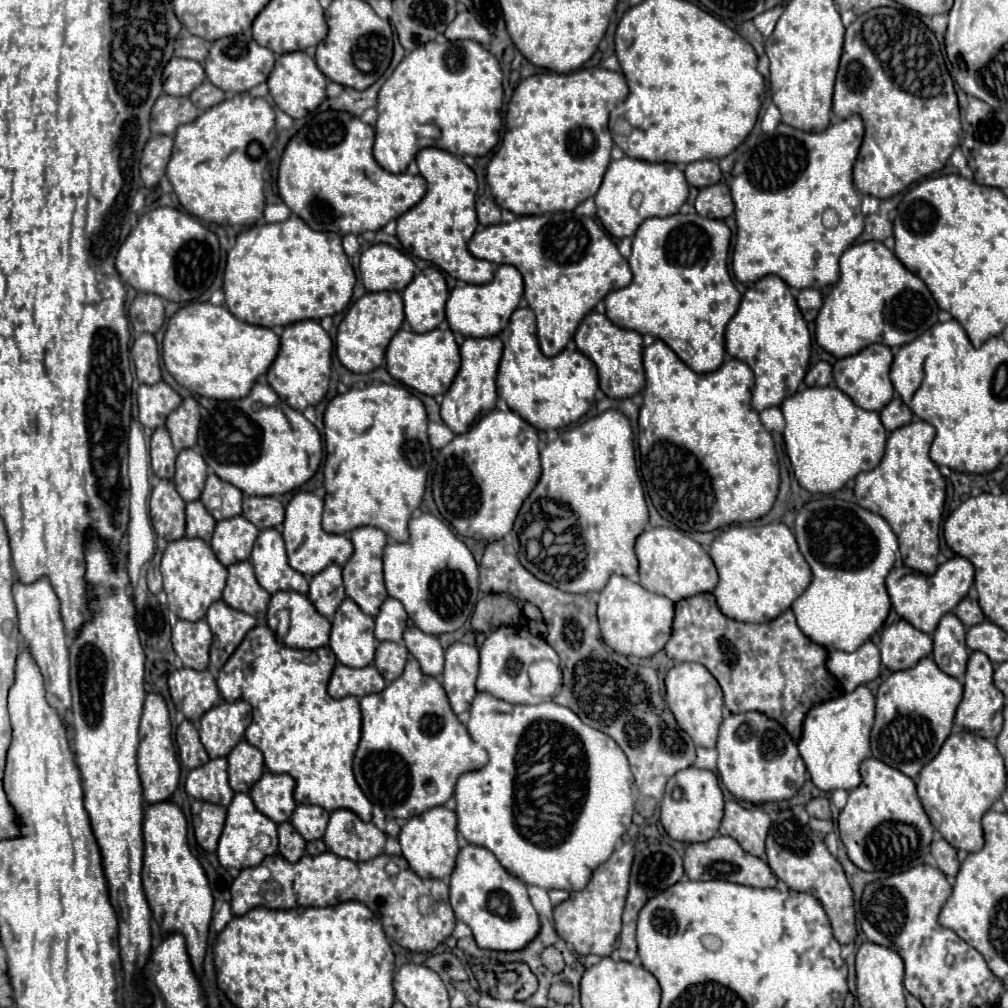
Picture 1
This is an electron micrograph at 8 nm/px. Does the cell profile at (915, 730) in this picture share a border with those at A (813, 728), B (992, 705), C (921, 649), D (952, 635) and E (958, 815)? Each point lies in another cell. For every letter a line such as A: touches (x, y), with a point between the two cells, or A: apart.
A: touches (872, 725)
B: touches (959, 703)
C: touches (910, 666)
D: touches (943, 670)
E: touches (936, 754)

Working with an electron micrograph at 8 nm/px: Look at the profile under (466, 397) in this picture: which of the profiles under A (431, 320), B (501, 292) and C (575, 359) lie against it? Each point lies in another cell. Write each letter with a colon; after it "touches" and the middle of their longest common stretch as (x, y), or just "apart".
A: apart
B: touches (482, 336)
C: touches (496, 387)

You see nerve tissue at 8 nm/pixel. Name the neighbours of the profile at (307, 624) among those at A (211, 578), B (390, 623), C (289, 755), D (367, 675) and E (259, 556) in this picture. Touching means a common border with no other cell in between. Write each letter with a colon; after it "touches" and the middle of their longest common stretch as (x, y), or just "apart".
A: apart
B: apart
C: touches (302, 648)
D: apart
E: touches (289, 590)

